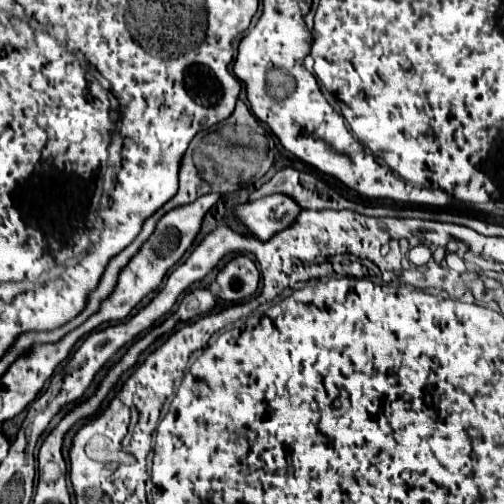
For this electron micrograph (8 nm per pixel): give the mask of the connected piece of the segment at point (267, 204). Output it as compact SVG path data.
M276 193L276 195L262 197L258 201L252 201L248 205L244 203L234 207L232 215L236 217L236 225L234 225L234 219L230 219L228 223L240 233L250 231L262 241L266 241L274 233L290 227L290 223L294 223L300 211L302 207L292 197L284 193Z

